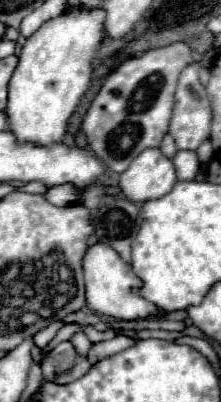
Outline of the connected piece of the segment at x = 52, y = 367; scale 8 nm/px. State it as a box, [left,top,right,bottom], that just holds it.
[42,342,76,380]

